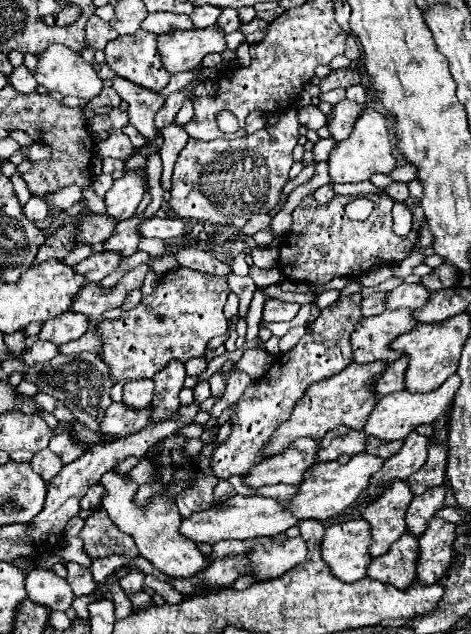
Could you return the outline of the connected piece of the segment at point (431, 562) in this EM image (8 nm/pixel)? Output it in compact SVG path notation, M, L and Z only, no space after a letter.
M433 517L419 537L417 549L417 581L423 585L437 583L453 559L455 525Z

